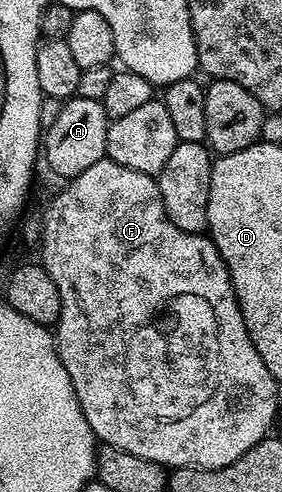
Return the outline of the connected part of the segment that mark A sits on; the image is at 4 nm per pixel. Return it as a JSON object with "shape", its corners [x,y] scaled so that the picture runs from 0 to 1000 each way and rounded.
{"shape":[[[259,195],[223,203],[213,236],[184,258],[156,264],[156,327],[216,364],[255,364],[284,348],[312,348],[326,331],[355,331],[376,319],[390,236],[369,226],[358,205]]]}

